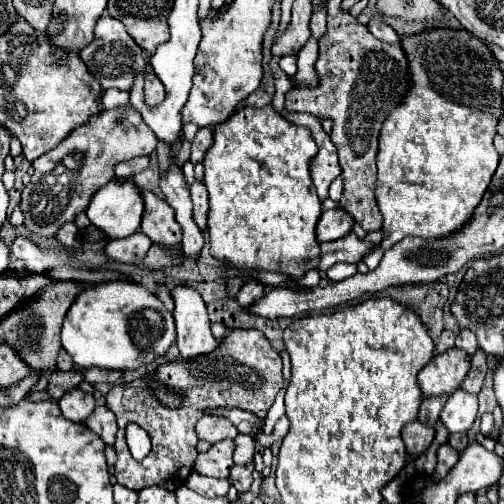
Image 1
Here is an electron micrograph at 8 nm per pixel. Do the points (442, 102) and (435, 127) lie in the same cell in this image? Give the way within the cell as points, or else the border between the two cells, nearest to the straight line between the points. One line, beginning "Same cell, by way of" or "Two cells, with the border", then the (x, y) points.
Same cell, by way of (434, 126)

